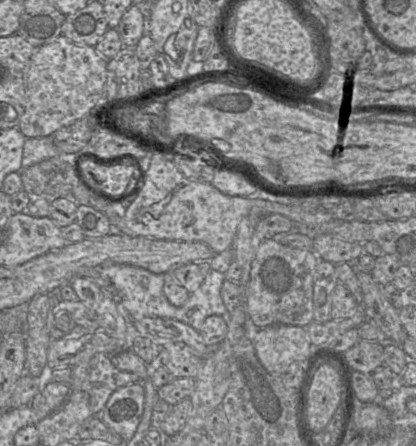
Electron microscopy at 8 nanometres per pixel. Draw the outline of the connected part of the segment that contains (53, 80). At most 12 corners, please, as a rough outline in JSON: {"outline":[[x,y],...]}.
{"outline":[[64,35],[37,48],[17,128],[50,136],[105,109],[107,62]]}

